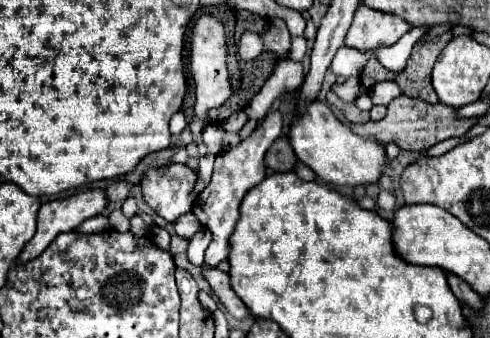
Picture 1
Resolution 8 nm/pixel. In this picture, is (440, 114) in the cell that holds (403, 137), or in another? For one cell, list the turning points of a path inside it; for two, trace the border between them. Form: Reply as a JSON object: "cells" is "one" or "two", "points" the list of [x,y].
{"cells":"one","points":[[405,132]]}

